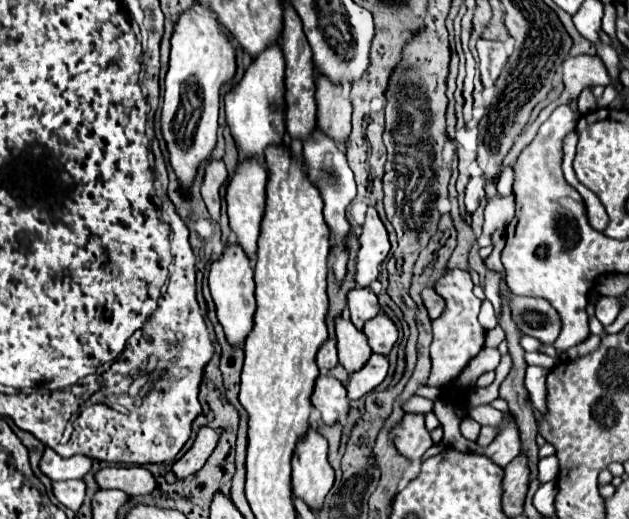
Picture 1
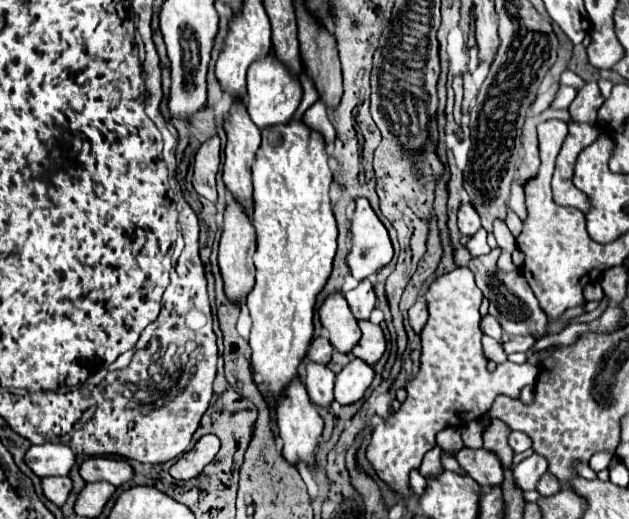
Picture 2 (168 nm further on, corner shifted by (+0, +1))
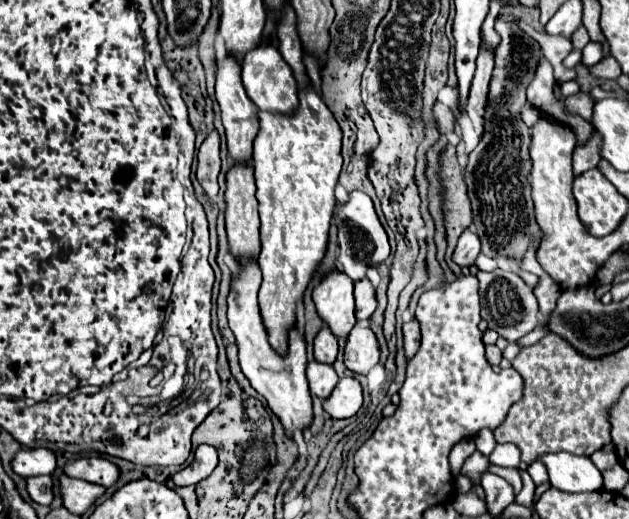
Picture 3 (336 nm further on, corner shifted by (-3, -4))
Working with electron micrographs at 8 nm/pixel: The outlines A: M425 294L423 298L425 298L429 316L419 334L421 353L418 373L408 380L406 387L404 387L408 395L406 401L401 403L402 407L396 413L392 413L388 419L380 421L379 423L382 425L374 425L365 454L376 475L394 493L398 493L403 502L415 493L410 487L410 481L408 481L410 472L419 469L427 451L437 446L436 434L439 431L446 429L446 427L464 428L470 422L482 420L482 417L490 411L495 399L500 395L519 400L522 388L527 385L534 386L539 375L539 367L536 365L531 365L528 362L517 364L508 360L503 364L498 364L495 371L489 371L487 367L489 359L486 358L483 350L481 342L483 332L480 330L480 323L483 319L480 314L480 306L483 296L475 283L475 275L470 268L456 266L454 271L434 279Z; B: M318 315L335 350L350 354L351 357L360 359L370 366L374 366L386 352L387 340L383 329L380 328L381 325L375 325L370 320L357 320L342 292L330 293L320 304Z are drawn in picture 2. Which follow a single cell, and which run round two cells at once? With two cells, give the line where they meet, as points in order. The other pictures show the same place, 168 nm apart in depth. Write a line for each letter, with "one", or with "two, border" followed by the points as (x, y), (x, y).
A: one
B: two, border (359, 320), (357, 324), (360, 335), (349, 353)

